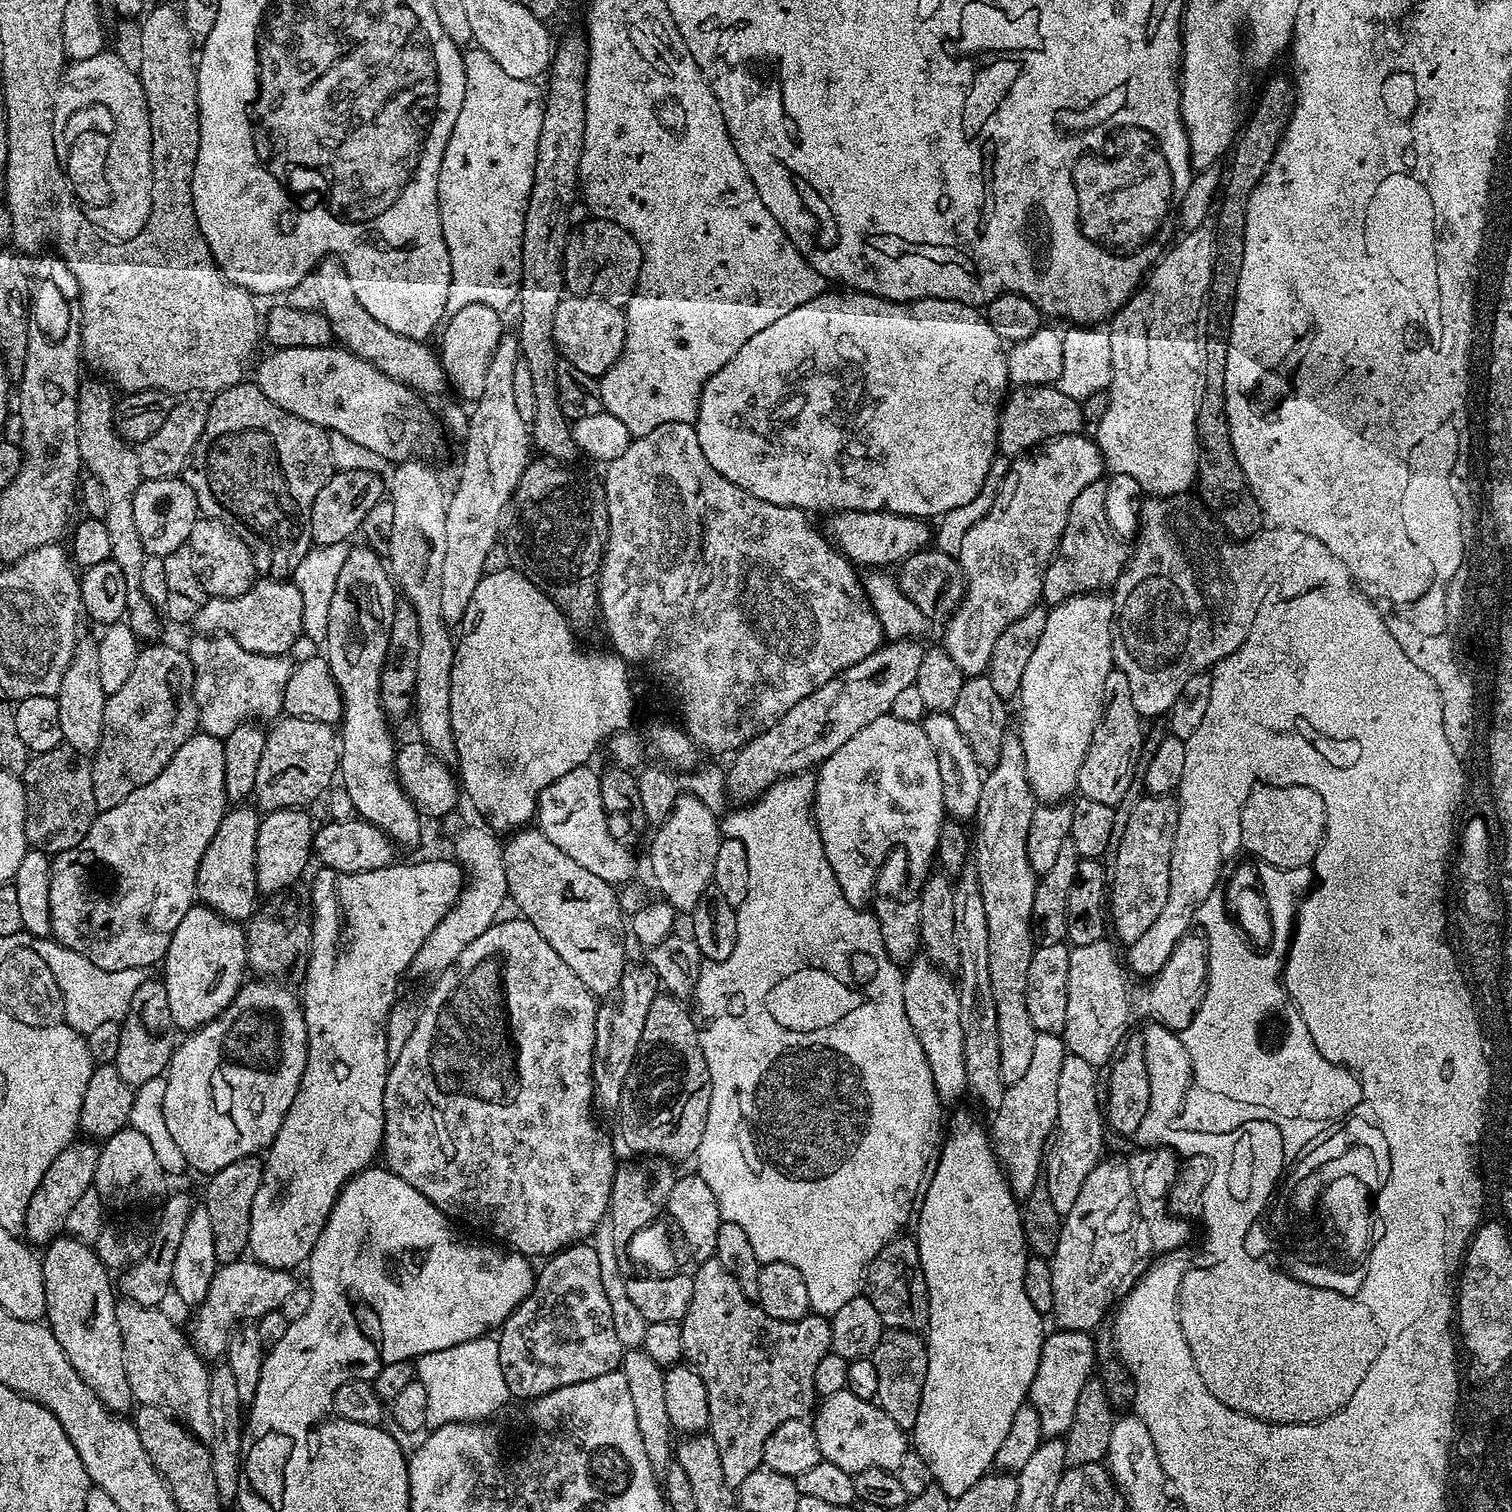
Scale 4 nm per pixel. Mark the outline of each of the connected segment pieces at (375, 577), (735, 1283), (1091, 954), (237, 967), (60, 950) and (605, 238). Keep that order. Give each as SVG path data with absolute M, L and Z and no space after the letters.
M367 546L349 547L346 562L338 570L338 582L334 586L334 598L330 598L330 618L328 619L328 639L326 659L334 682L344 699L344 715L338 725L338 776L346 794L350 794L352 811L359 819L378 826L393 842L416 844L420 840L422 817L412 800L400 788L396 777L397 741L392 741L390 721L384 714L380 701L380 679L382 662L386 658L386 646L390 634L390 622L394 622L394 606L398 599L398 589L377 552Z
M713 1258L697 1263L695 1267L696 1272L691 1273L694 1295L680 1324L683 1359L706 1386L706 1398L710 1398L707 1431L714 1438L714 1446L718 1446L722 1475L736 1490L752 1471L763 1465L766 1438L770 1438L782 1422L805 1419L813 1411L818 1400L814 1390L814 1369L831 1349L832 1326L829 1317L815 1314L800 1320L770 1318L750 1296L748 1301L745 1285L730 1274L722 1262Z
M1102 939L1090 942L1090 946L1073 947L1070 974L1066 978L1066 1026L1062 1033L1065 1049L1097 1070L1103 1069L1120 1052L1130 1032L1132 1008L1136 1008L1138 1019L1158 1023L1179 1034L1186 1030L1202 1007L1194 998L1180 1000L1179 951L1170 954L1157 976L1141 982L1125 967L1121 957L1120 960L1116 957L1108 943L1107 939Z
M199 902L193 903L192 908L186 910L182 922L178 922L174 938L170 938L170 946L162 961L163 968L162 979L166 986L166 1002L170 1006L170 1014L177 1029L200 1028L224 1013L226 1006L230 1006L230 1002L245 983L244 972L246 973L248 968L248 937L245 929L237 921L227 920L226 917L218 915L213 908L208 908Z
M24 934L19 937L18 942L21 947L34 949L46 962L63 998L65 1023L84 1036L101 1023L123 1021L132 1008L135 991L148 978L147 971L142 968L120 971L102 970L101 967L94 966L88 958L84 958L68 947L62 947L54 938L48 936Z
M587 218L568 233L564 251L564 287L574 296L593 296L611 304L627 305L642 270L642 250L622 226Z

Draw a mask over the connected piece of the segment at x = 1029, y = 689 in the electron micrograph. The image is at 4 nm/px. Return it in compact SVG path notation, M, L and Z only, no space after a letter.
M1082 592L1079 596L1072 596L1055 605L1048 613L1046 630L1042 630L1042 638L1038 638L1038 646L1030 662L1026 662L1018 693L1020 745L1026 762L1026 778L1037 801L1046 804L1064 802L1077 791L1078 770L1082 770L1082 758L1086 758L1090 738L1098 726L1100 712L1104 708L1106 674L1114 671L1113 635L1114 600L1111 595Z

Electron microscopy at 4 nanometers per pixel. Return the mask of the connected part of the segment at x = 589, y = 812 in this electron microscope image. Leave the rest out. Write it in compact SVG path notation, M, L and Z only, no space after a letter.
M592 766L570 770L570 774L562 774L562 778L558 778L548 788L543 788L540 800L536 803L534 820L540 832L546 834L546 838L554 842L562 854L574 858L574 862L598 874L602 882L624 886L633 879L631 876L636 864L627 846L617 839L613 829L608 826L608 813L604 811L600 789L600 772L592 769Z

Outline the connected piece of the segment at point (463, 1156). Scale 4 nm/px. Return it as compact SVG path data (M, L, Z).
M515 918L492 924L454 962L431 981L432 989L424 1000L424 1005L416 1012L414 1034L406 1042L402 1054L391 1061L384 1091L384 1143L383 1163L402 1182L410 1182L418 1194L422 1194L449 1220L481 1228L492 1236L497 1236L509 1249L521 1252L529 1258L547 1258L561 1252L568 1245L583 1241L595 1233L596 1228L608 1215L608 1203L614 1186L614 1174L618 1160L612 1157L612 1144L604 1137L602 1129L592 1117L594 1105L594 1077L592 1062L596 1041L597 997L587 988L554 954L554 946L534 930L528 920Z

